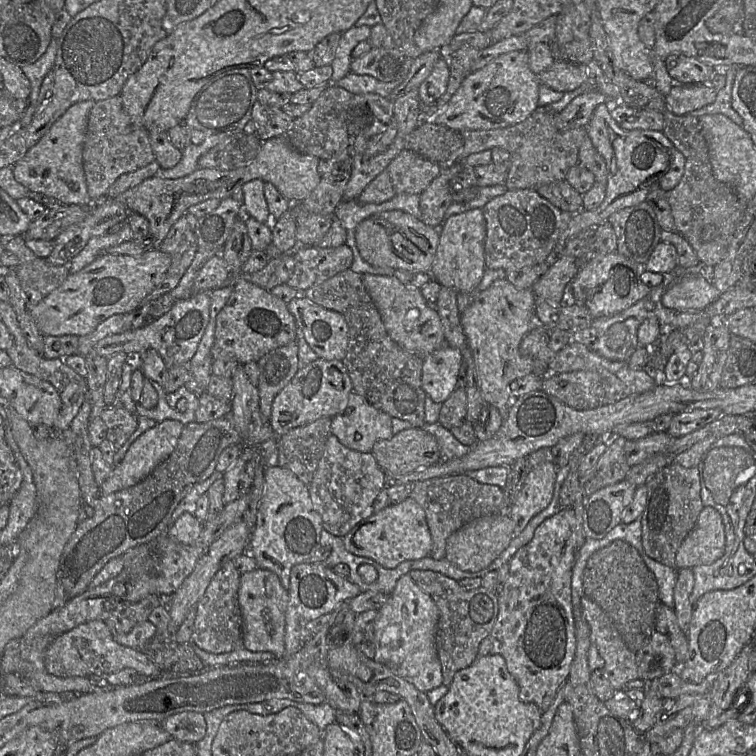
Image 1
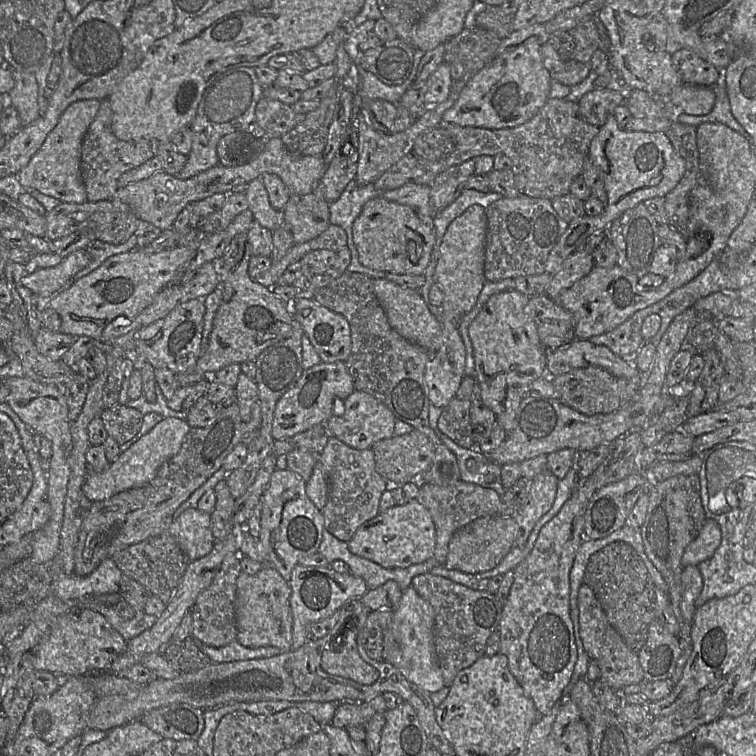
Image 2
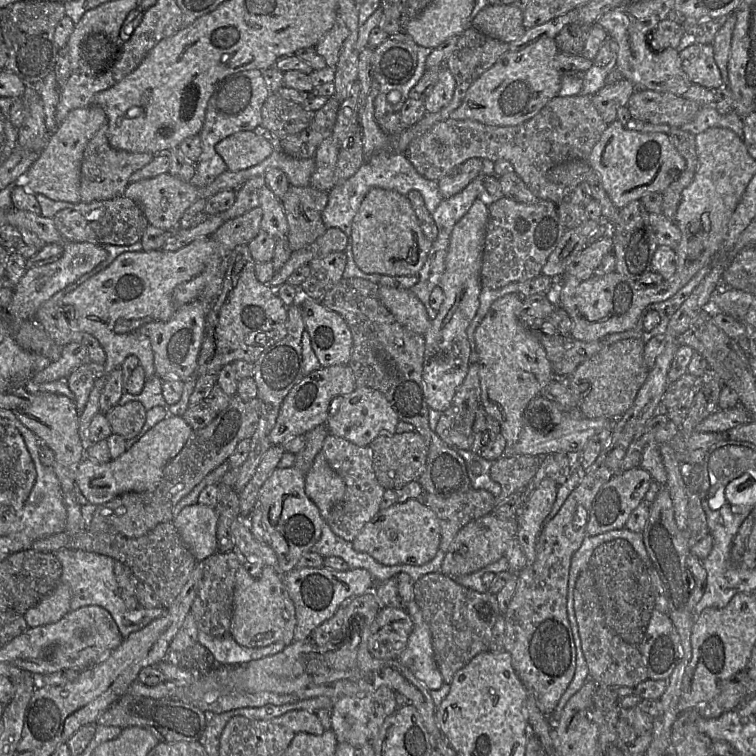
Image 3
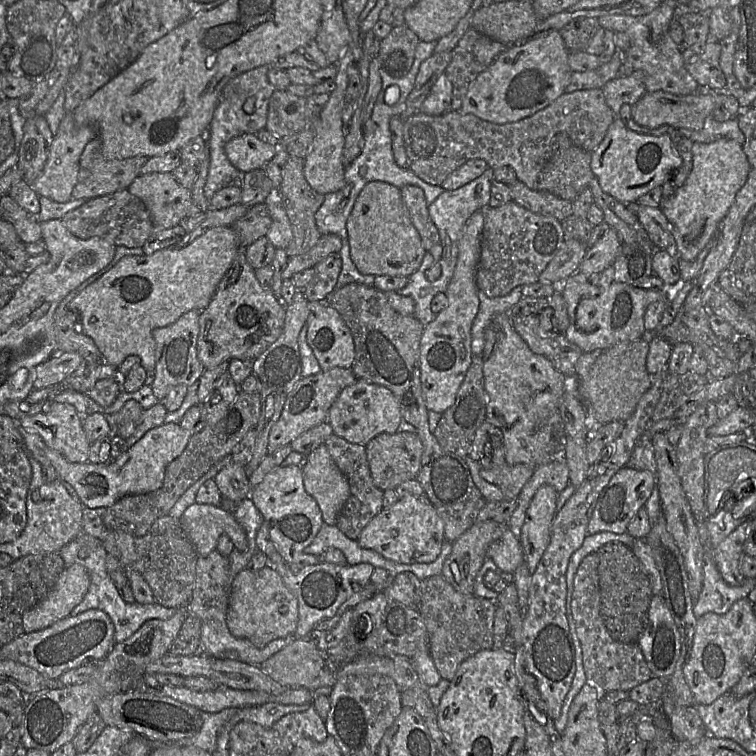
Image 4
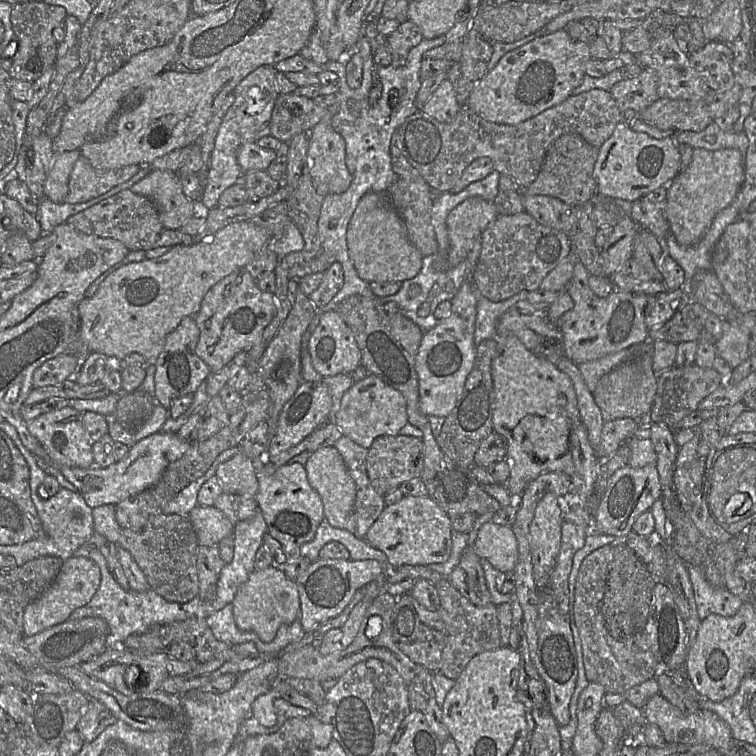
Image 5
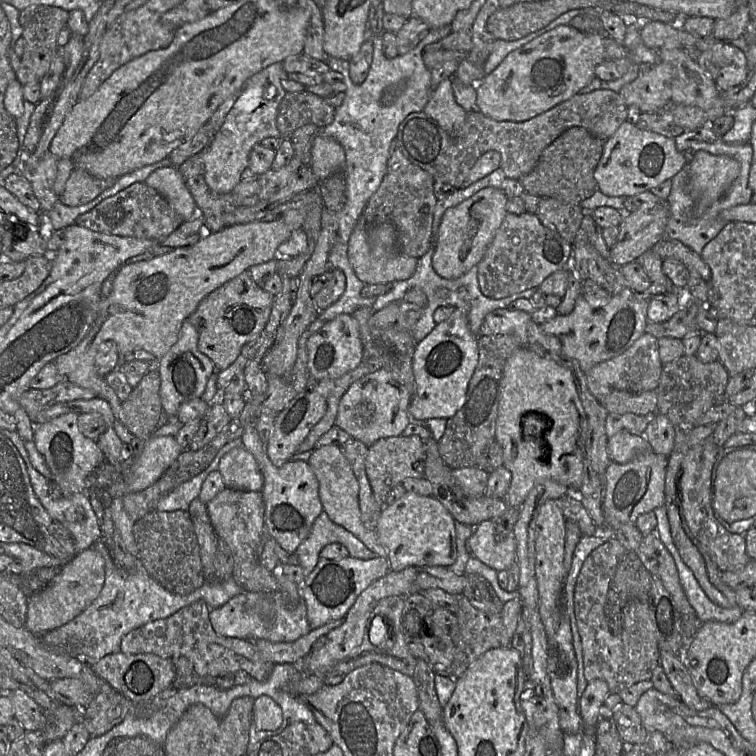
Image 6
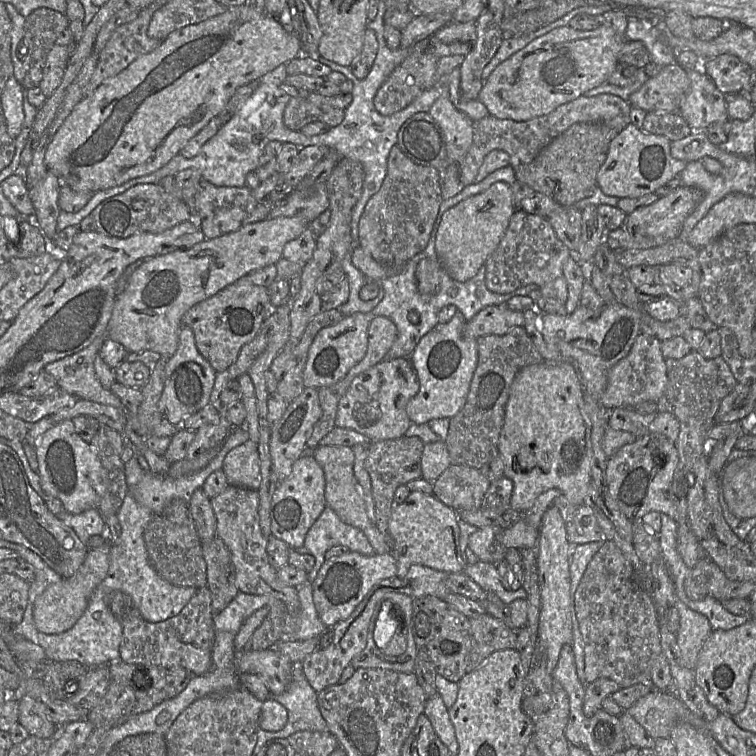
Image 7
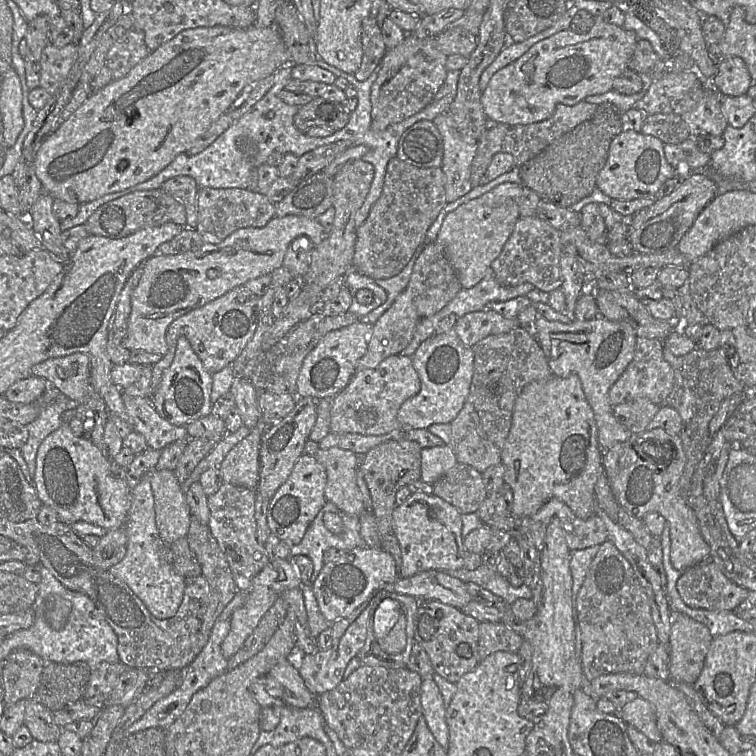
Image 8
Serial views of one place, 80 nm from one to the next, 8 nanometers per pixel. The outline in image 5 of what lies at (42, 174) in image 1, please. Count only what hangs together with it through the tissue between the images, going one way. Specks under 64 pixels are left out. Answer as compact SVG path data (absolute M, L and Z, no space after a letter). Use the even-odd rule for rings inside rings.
M79 150L54 153L53 161L44 183L46 198L54 203L63 203L65 201L69 190L69 176L80 155Z

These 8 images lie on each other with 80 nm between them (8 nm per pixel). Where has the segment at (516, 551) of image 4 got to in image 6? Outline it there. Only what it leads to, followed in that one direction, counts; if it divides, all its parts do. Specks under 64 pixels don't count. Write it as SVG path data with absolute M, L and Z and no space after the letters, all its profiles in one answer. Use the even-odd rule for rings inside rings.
M484 520L475 528L469 538L471 555L495 569L508 570L516 559L516 541L512 534L496 539L493 521Z

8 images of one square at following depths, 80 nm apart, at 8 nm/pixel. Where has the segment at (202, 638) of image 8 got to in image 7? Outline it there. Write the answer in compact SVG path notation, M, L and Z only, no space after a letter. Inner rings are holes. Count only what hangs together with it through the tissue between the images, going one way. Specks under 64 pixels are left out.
M219 537L202 543L201 548L206 564L206 586L211 594L211 608L215 615L239 593L234 564L229 549Z

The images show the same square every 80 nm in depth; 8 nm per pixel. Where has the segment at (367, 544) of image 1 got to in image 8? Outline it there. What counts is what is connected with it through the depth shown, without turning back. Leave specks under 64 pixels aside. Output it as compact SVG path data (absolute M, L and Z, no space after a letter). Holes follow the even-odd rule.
M411 493L406 501L396 505L392 527L401 550L402 563L398 574L411 577L428 570L457 570L464 566L461 512L435 494Z

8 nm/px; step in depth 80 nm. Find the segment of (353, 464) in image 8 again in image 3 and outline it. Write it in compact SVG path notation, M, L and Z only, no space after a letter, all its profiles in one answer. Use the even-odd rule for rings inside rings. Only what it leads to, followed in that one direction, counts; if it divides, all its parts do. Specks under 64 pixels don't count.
M322 450L305 474L305 493L316 504L324 520L345 493L344 481L329 466Z

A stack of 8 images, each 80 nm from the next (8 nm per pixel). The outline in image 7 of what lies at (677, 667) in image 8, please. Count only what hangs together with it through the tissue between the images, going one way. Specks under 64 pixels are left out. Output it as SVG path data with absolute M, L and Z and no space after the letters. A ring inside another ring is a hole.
M677 597L675 602L679 614L676 641L680 651L680 664L685 668L694 670L698 654L712 632L712 628L704 615L690 609Z

